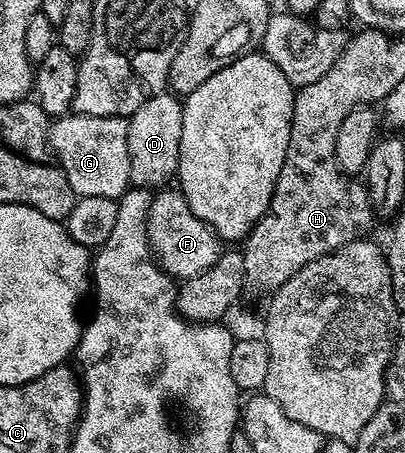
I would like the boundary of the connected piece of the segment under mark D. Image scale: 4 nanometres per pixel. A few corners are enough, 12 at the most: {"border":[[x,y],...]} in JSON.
{"border":[[166,91],[128,118],[134,186],[174,180],[182,102]]}

